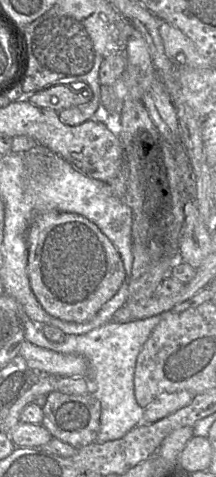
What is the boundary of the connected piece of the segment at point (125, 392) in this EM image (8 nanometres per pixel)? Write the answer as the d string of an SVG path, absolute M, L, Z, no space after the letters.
M21 311L21 319L26 341L62 354L81 355L87 360L90 394L93 394L100 401L101 406L100 430L95 440L96 443L120 439L143 422L143 409L134 397L134 370L138 354L159 323L160 315L127 323L110 321L85 334L66 335L60 343L48 340L42 333L42 325L44 324L31 321L24 311Z

